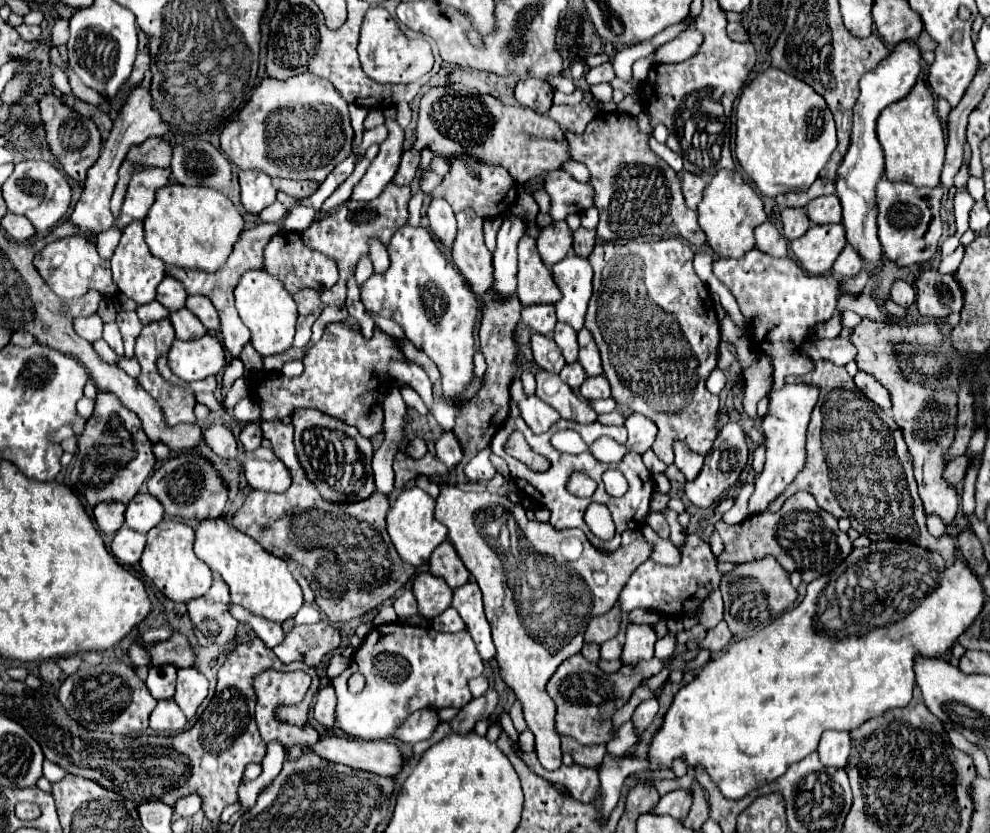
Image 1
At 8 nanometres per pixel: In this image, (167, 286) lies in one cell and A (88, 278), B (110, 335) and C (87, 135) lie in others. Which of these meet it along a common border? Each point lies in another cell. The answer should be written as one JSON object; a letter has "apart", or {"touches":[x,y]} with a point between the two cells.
{"A":"apart","B":"apart","C":"apart"}

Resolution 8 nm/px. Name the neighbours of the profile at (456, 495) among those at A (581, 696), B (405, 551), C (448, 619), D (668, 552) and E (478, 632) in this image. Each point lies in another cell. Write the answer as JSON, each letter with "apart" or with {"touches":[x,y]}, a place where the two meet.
{"A":{"touches":[551,697]},"B":{"touches":[438,520]},"C":"apart","D":{"touches":[651,544]},"E":{"touches":[485,615]}}

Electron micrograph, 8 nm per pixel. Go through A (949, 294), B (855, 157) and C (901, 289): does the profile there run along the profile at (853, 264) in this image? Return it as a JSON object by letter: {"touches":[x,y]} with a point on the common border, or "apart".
{"A":"apart","B":{"touches":[857,253]},"C":"apart"}

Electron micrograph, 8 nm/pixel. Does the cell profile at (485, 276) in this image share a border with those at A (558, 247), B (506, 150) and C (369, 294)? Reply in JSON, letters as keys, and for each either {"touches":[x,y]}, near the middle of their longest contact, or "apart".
{"A":"apart","B":"apart","C":{"touches":[462,275]}}

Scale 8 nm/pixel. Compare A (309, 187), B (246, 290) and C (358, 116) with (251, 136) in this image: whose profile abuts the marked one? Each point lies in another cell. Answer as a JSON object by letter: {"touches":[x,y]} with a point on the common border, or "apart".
{"A":{"touches":[298,179]},"B":"apart","C":{"touches":[351,124]}}

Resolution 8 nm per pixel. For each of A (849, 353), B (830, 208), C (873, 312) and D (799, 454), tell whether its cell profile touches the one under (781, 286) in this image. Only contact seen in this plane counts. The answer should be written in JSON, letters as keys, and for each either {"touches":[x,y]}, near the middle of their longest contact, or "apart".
{"A":{"touches":[802,354]},"B":"apart","C":{"touches":[836,303]},"D":{"touches":[778,388]}}

